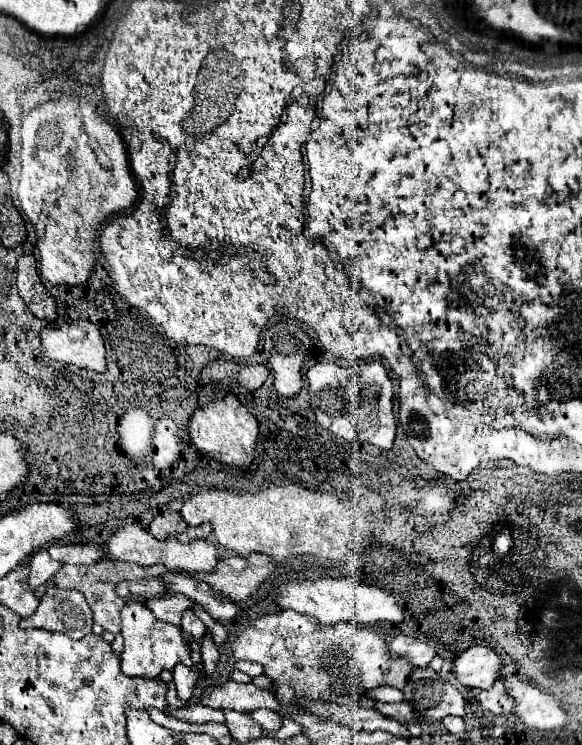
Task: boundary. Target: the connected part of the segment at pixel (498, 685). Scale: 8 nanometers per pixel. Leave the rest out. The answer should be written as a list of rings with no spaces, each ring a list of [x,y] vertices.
[[[497,680],[491,690],[473,690],[473,698],[493,714],[509,714],[515,706],[513,698],[509,698],[509,692],[505,690],[505,684],[501,680]]]

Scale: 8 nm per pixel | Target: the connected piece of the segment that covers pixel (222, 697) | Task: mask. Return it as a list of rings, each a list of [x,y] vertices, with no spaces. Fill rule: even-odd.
[[[229,680],[223,686],[215,686],[211,694],[205,690],[205,698],[201,704],[209,708],[221,708],[221,710],[237,710],[237,712],[253,712],[259,708],[269,708],[281,716],[279,700],[271,690],[257,688],[255,684],[237,684]]]

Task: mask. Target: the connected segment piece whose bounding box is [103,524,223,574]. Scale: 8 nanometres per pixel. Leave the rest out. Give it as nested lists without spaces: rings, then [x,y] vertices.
[[[129,524],[123,526],[121,530],[117,530],[107,544],[103,544],[103,548],[107,550],[107,556],[113,560],[123,560],[123,562],[133,562],[139,566],[153,566],[153,564],[163,564],[169,572],[187,572],[187,574],[195,574],[195,572],[213,572],[217,560],[223,560],[219,548],[215,544],[209,544],[207,540],[193,540],[187,544],[181,544],[177,538],[169,536],[165,540],[157,540],[153,534],[149,534],[147,530],[143,530],[141,526]]]

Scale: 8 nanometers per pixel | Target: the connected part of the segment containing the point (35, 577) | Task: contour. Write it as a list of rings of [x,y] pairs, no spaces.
[[[41,548],[33,554],[33,560],[31,560],[31,578],[29,578],[29,586],[31,590],[35,590],[39,584],[47,582],[53,578],[53,574],[57,574],[57,570],[61,568],[63,564],[53,560],[47,552],[47,548]]]

